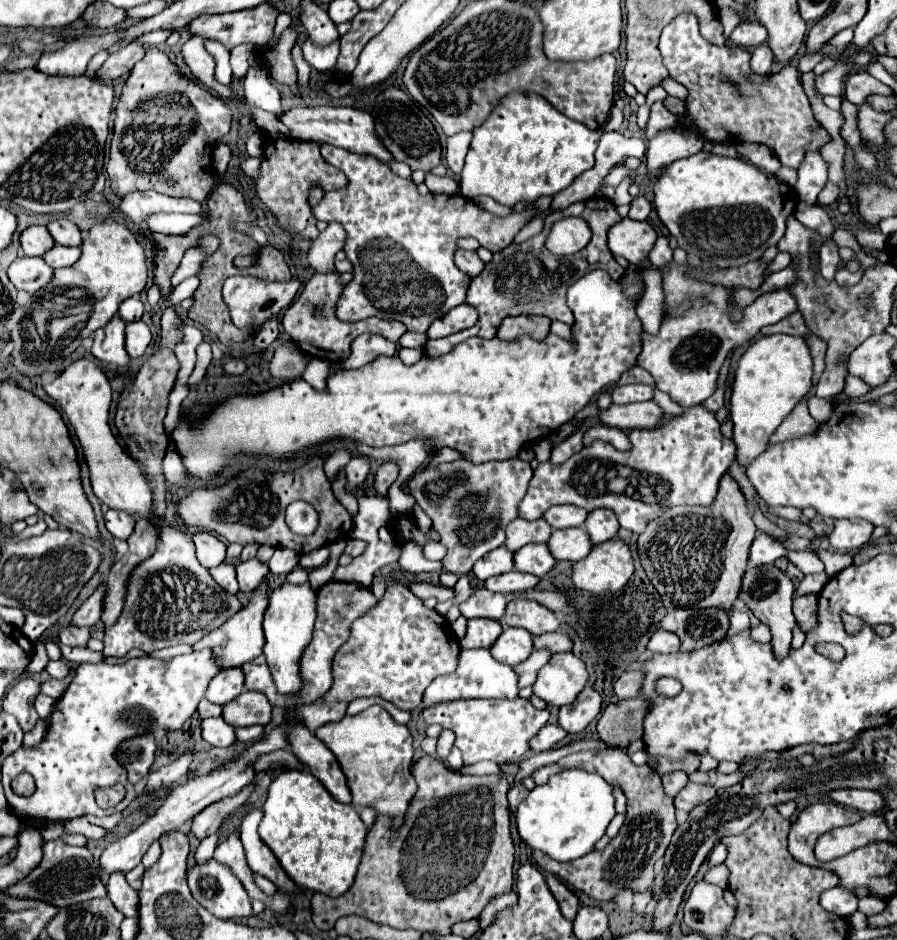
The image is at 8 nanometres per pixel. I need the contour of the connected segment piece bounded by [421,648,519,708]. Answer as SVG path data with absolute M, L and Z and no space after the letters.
M487 648L461 650L457 670L433 680L433 684L429 684L429 688L425 690L421 706L429 708L437 702L451 702L451 700L461 700L461 698L517 698L519 694L517 680L519 676L515 674L515 670L507 664L499 664L491 656L491 650Z

